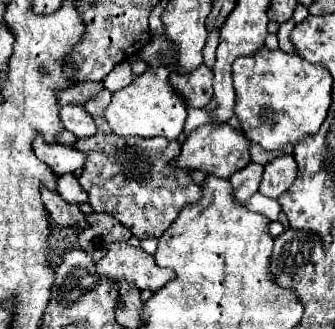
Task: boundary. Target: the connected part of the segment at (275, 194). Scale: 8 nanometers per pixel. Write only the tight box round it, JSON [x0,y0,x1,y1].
[260,155,296,199]

